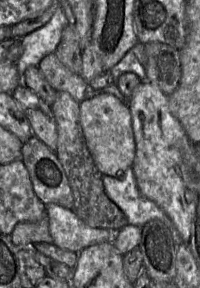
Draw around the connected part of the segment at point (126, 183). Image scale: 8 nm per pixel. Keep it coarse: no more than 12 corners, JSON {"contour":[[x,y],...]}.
{"contour":[[131,167],[119,177],[103,175],[106,195],[129,224],[157,219],[183,242],[169,216],[140,193]]}

